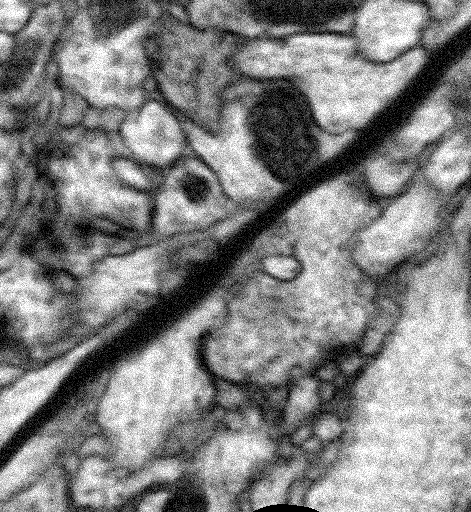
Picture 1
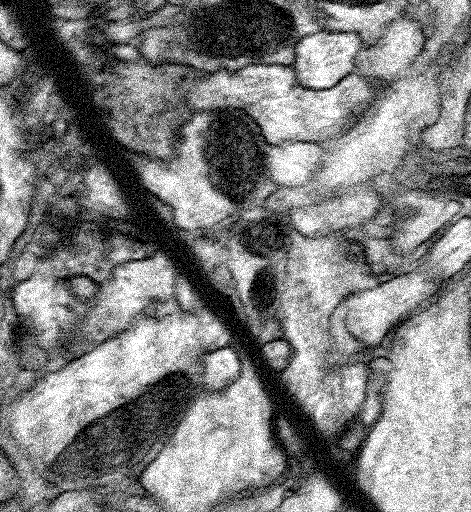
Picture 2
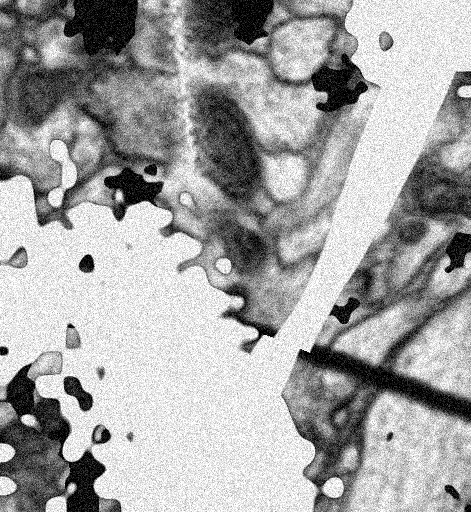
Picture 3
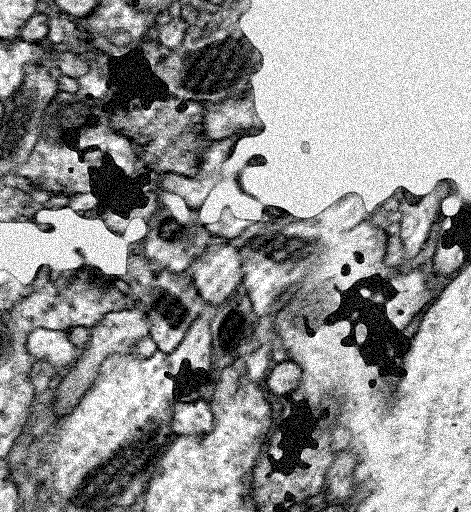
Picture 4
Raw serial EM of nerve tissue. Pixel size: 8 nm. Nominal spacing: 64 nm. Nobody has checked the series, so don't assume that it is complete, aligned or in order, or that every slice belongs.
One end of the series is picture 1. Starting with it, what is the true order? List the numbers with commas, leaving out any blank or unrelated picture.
1, 2, 3, 4

